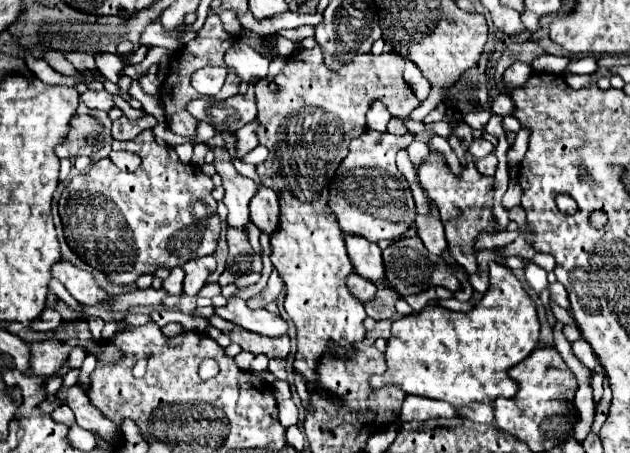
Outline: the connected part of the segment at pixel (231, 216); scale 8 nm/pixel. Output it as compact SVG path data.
M215 148L215 168L223 178L223 188L225 188L223 202L229 208L227 224L235 226L237 230L247 232L247 226L251 224L251 220L249 220L249 202L257 192L257 184L253 180L241 176L233 168L229 154L221 148Z

